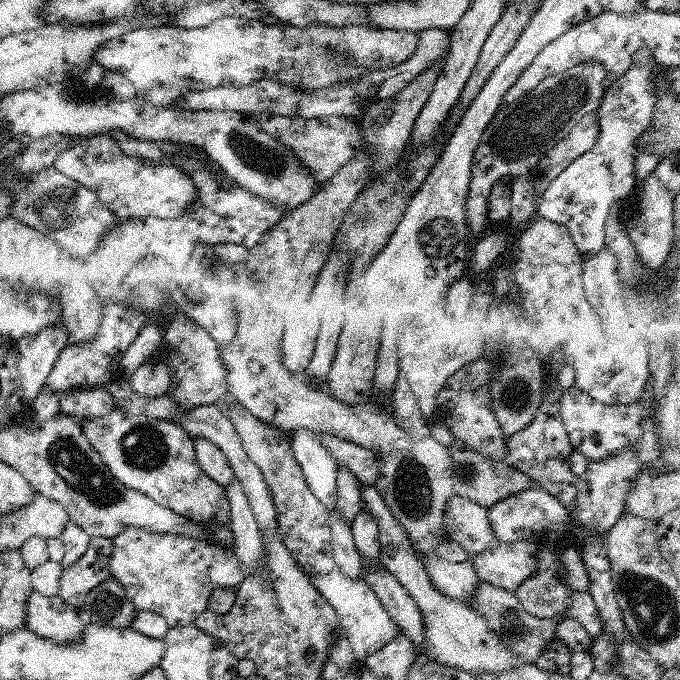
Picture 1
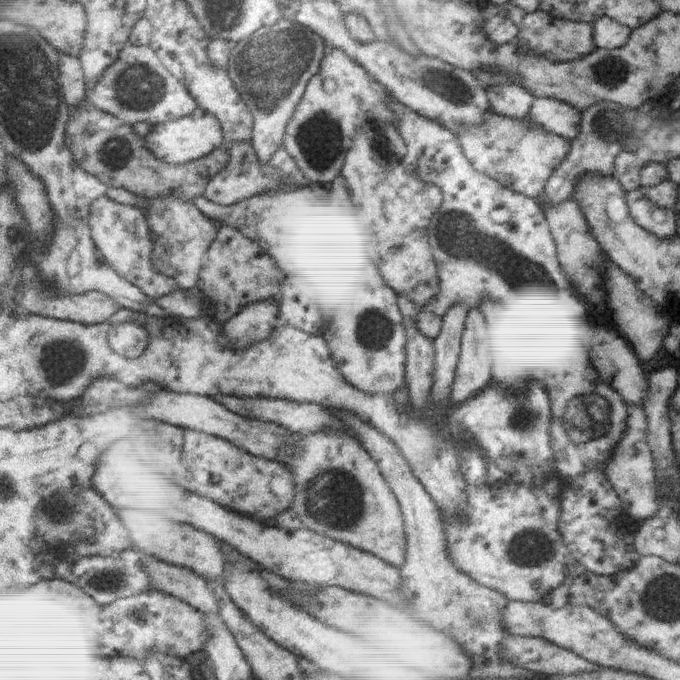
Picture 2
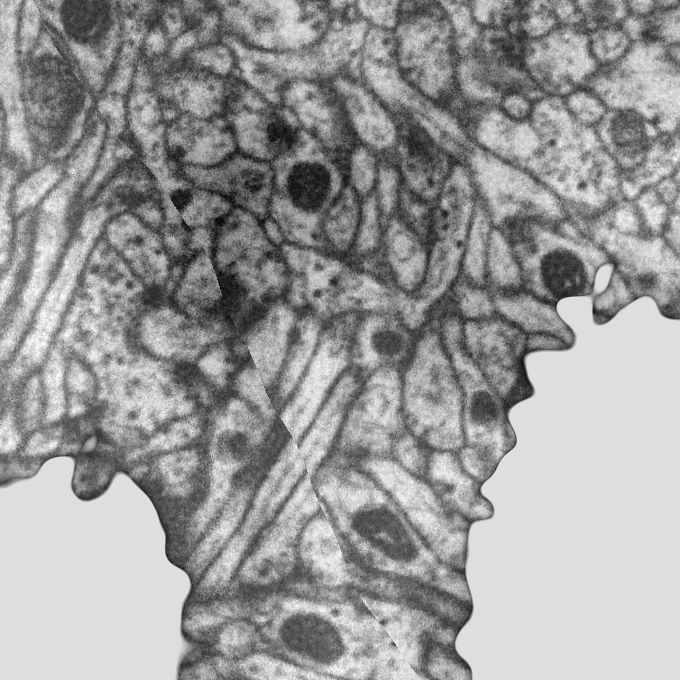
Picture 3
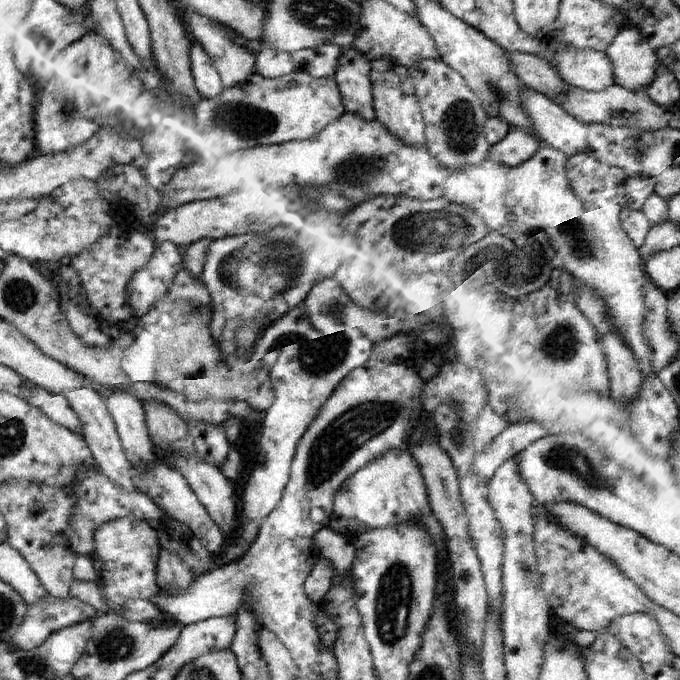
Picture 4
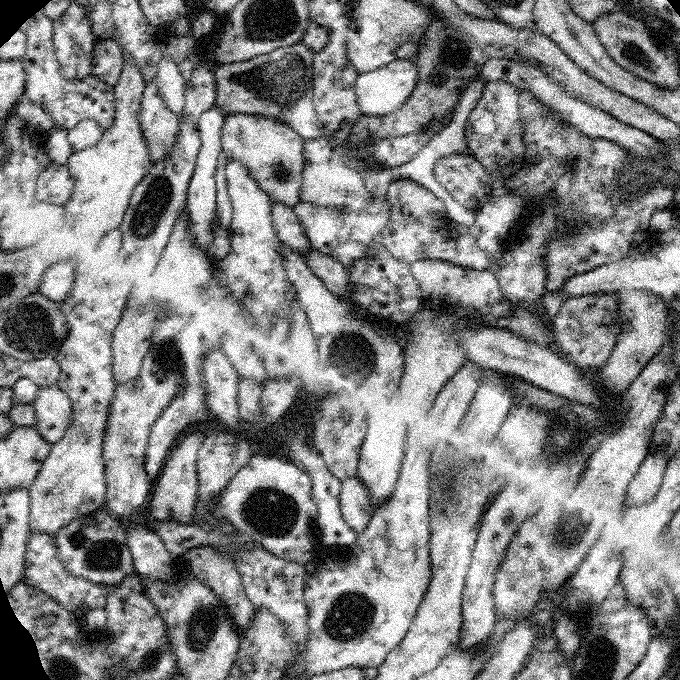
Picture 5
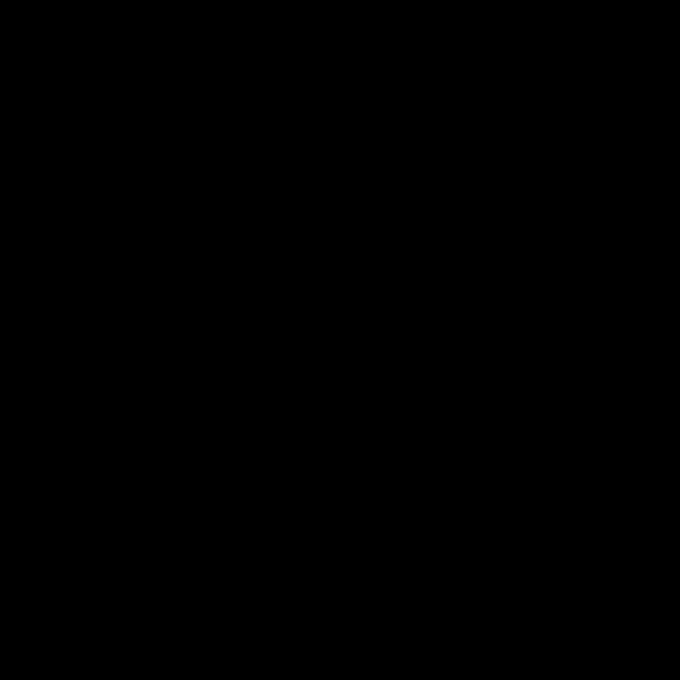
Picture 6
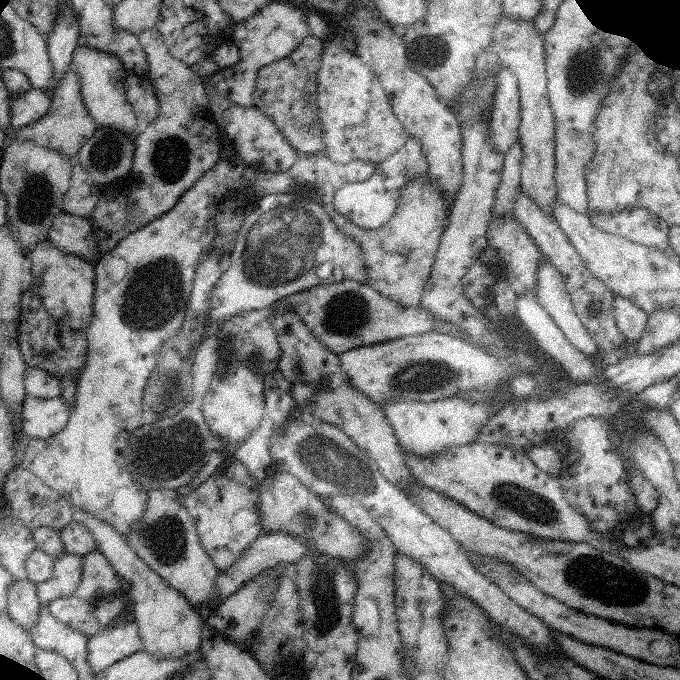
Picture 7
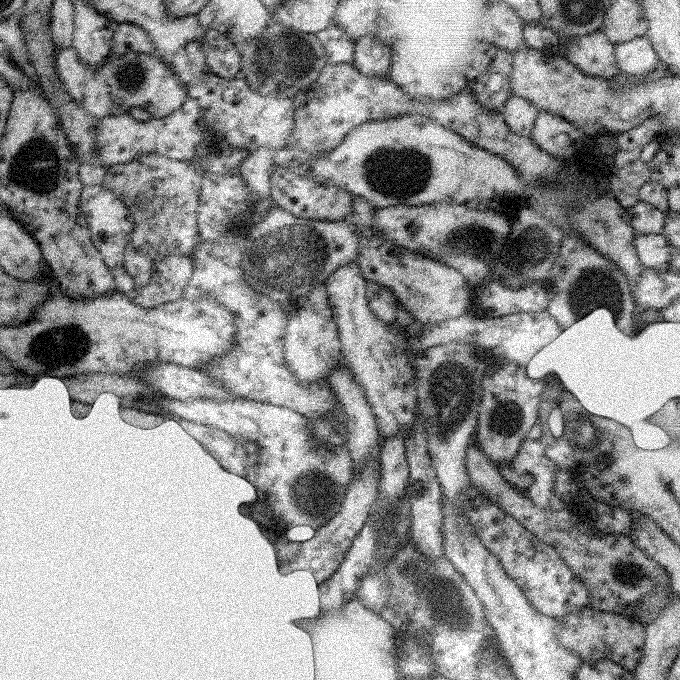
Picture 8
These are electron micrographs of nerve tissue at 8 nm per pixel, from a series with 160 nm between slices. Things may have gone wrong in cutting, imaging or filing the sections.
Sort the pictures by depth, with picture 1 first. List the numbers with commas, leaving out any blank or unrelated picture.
1, 3, 5, 2, 8, 7, 4

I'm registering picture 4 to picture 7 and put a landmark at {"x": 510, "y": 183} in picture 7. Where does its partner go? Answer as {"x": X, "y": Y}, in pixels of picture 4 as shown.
{"x": 132, "y": 422}

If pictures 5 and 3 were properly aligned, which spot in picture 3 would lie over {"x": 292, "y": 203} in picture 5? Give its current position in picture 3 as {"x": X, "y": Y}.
{"x": 340, "y": 181}

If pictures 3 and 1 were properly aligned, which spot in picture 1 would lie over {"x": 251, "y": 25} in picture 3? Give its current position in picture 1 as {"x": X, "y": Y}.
{"x": 503, "y": 637}

